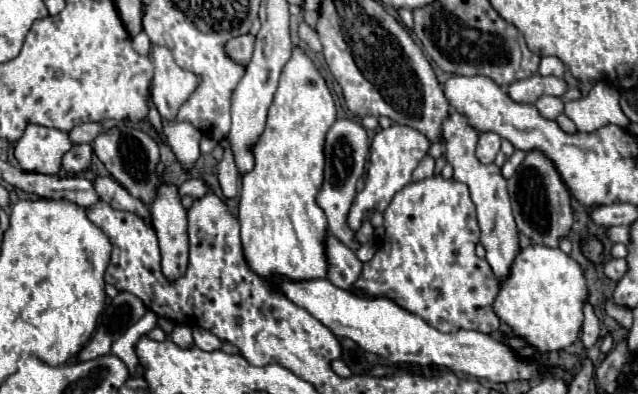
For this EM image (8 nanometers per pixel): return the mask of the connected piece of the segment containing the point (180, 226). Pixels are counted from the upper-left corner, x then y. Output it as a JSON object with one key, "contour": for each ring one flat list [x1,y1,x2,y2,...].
{"contour":[[176,185,158,187,158,197,150,203,150,219,160,241,164,275,168,279,182,277,188,265,188,223]]}

